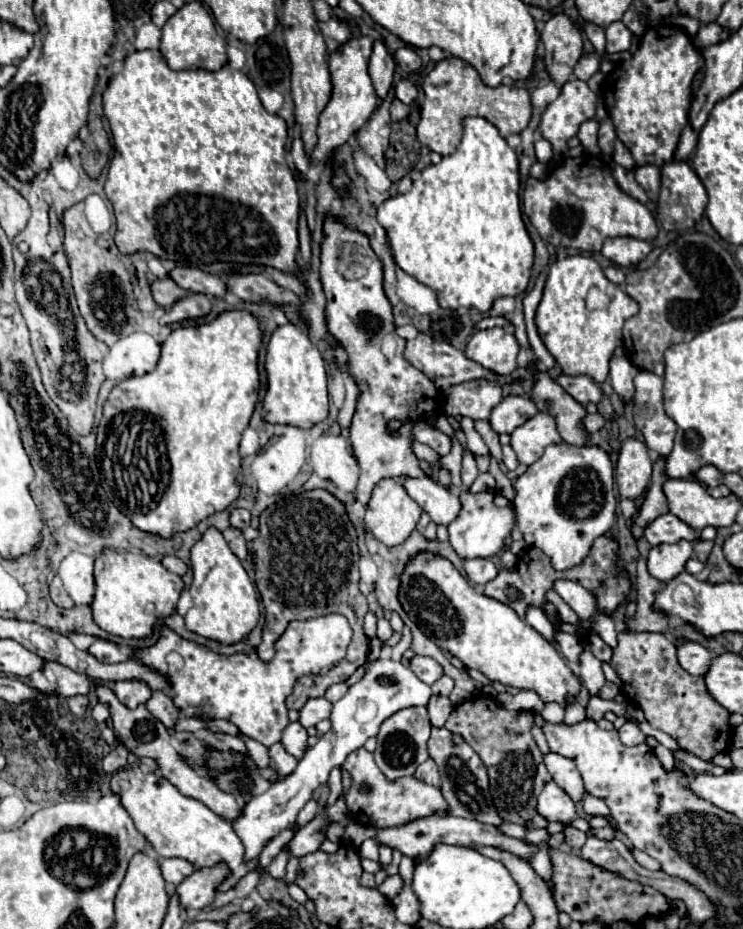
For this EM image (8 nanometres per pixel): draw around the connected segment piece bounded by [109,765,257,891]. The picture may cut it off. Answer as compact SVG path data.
M127 765L111 775L109 787L113 793L119 795L121 805L131 815L137 831L145 835L147 843L161 857L181 857L193 863L197 869L215 865L217 861L225 861L231 869L231 875L221 883L219 891L227 891L247 871L257 867L257 859L243 863L243 843L233 831L231 823L221 819L209 807L201 805L201 801L181 795L179 789L171 785L165 777L155 773L143 773L139 765Z

